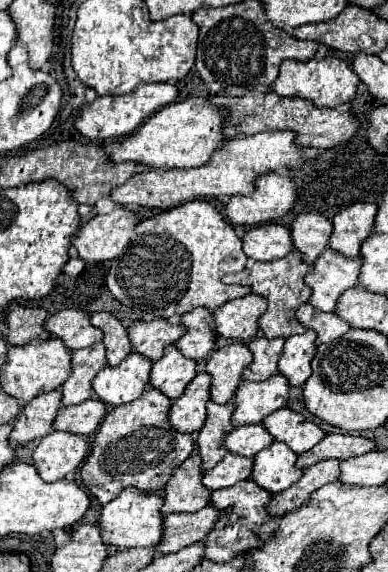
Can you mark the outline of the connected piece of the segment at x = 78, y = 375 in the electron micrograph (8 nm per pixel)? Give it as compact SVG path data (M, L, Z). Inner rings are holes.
M96 342L94 346L74 350L70 354L72 360L72 372L66 378L66 382L60 386L62 392L62 404L74 406L92 396L92 378L106 366L106 350L102 342Z

